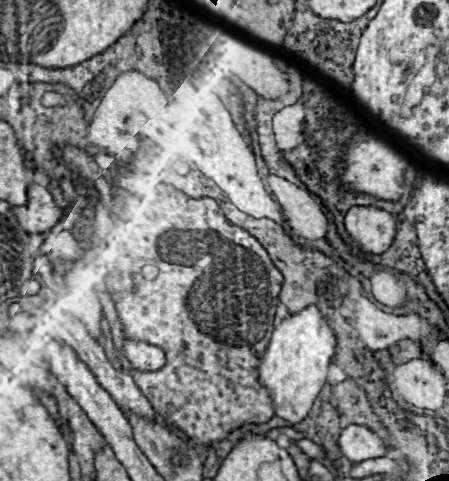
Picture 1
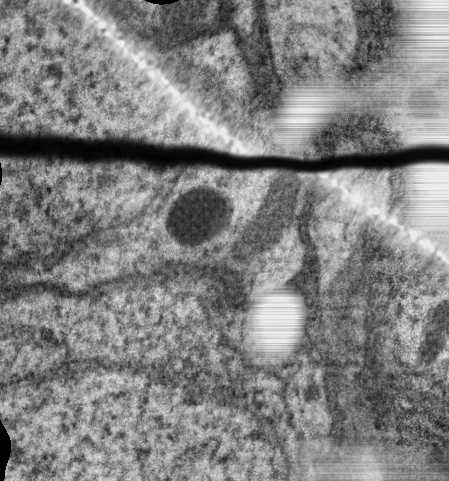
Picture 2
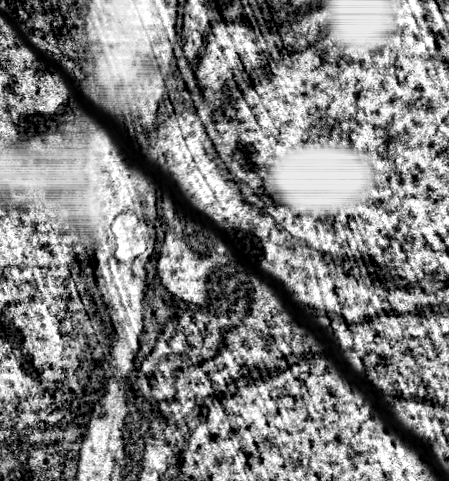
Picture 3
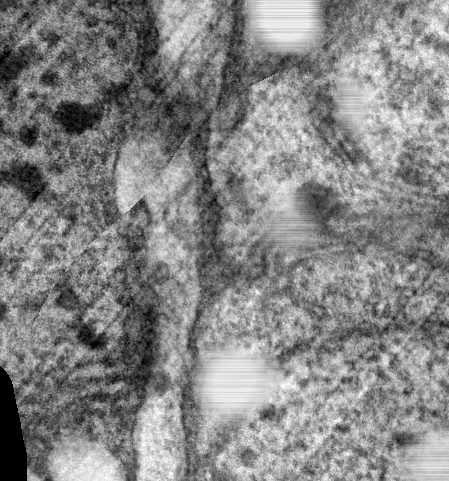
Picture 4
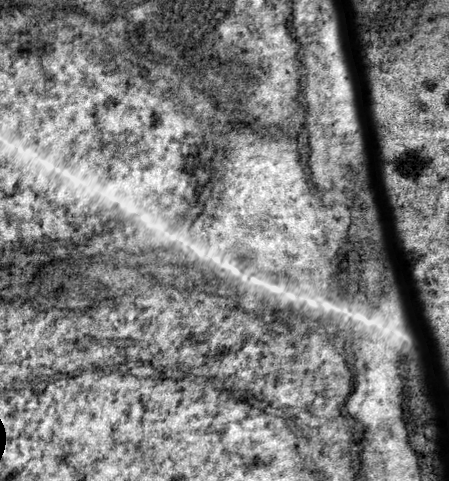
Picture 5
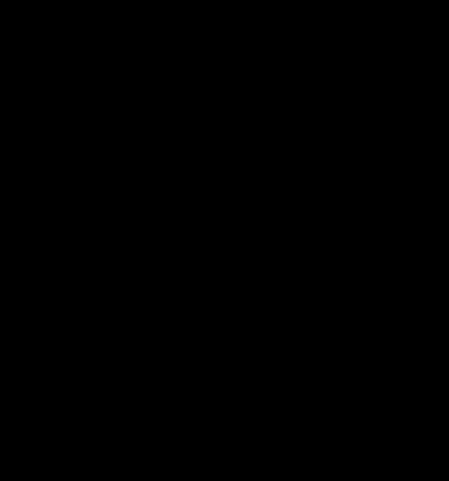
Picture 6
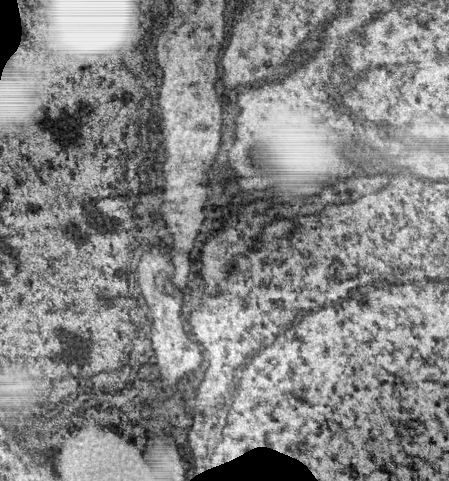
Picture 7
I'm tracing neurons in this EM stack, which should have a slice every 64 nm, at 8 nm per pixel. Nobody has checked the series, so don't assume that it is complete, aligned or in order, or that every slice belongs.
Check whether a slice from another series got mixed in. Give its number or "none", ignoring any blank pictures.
1

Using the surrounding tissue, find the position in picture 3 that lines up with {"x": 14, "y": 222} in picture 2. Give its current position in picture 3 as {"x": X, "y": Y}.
{"x": 415, "y": 258}

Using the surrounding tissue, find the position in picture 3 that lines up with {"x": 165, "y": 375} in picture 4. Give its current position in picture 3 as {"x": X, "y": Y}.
{"x": 106, "y": 404}

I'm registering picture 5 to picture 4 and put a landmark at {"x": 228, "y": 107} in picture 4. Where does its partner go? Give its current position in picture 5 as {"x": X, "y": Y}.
{"x": 321, "y": 166}

